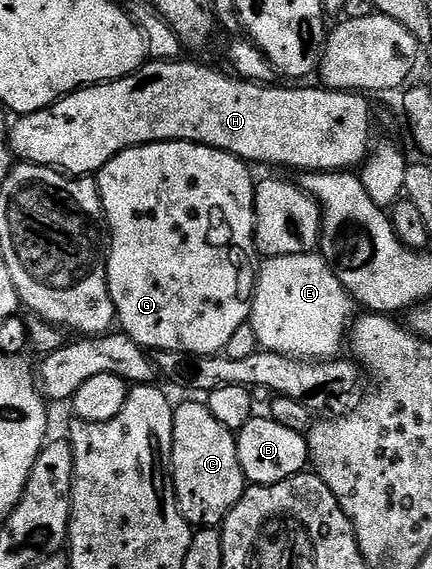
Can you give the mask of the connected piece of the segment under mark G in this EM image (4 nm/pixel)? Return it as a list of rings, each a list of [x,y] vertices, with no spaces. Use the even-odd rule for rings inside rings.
[[[181,142],[129,147],[97,172],[108,228],[105,260],[109,297],[114,303],[117,326],[144,349],[190,355],[186,357],[214,357],[225,352],[236,329],[247,326],[256,282],[253,241],[256,179],[249,170],[232,153]]]

